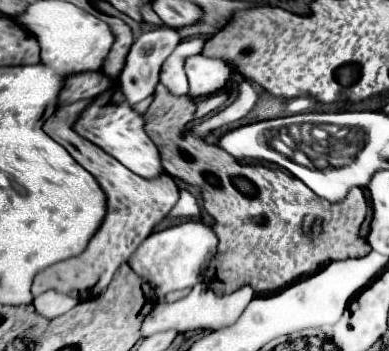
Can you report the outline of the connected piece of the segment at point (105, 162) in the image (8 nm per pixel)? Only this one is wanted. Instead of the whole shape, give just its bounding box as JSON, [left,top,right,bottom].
[31,72,179,298]

